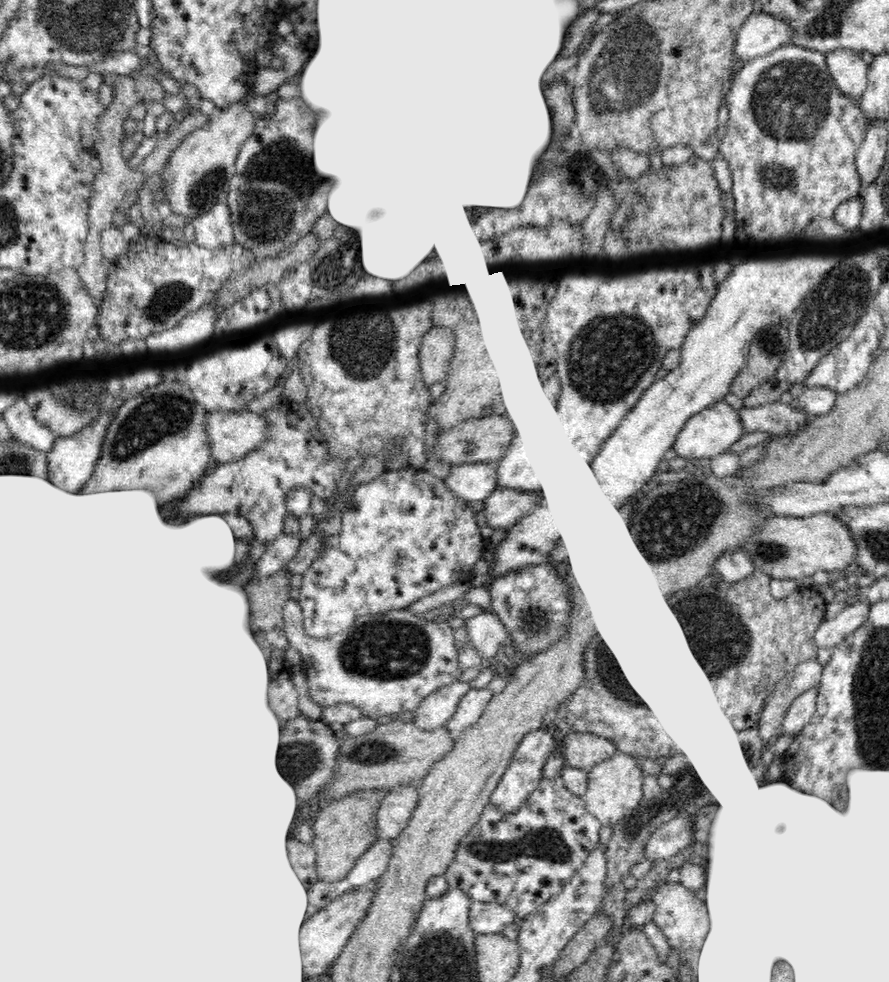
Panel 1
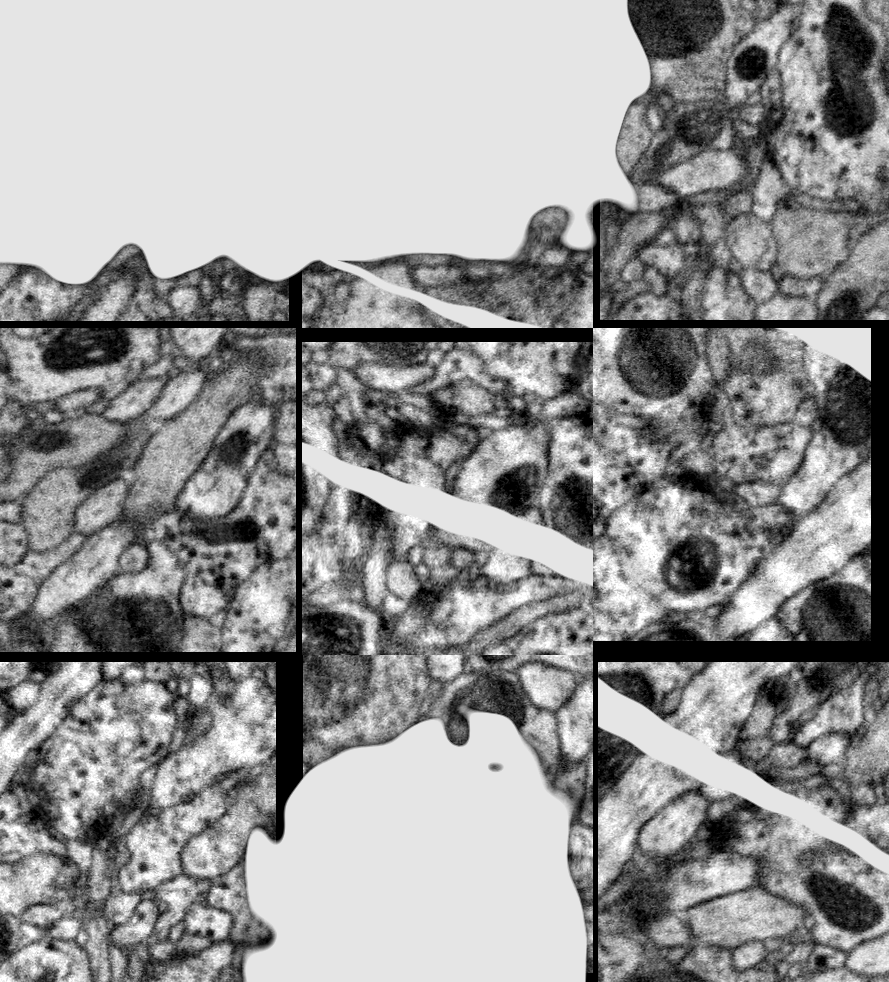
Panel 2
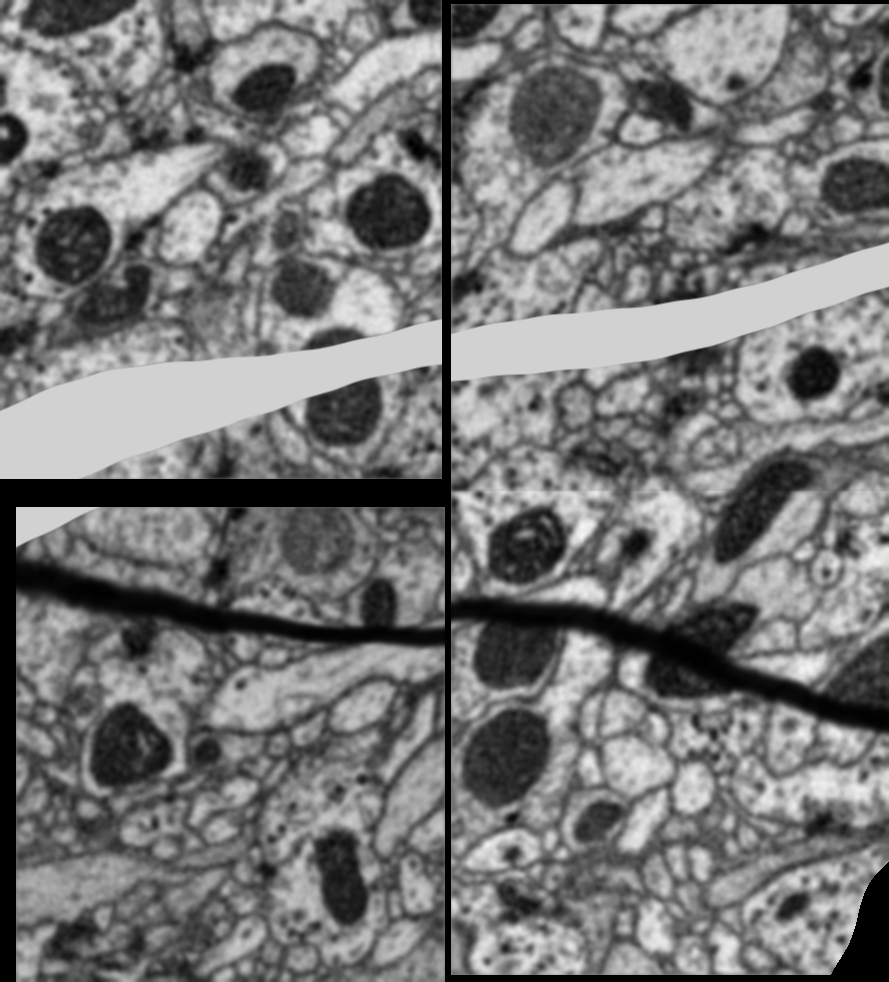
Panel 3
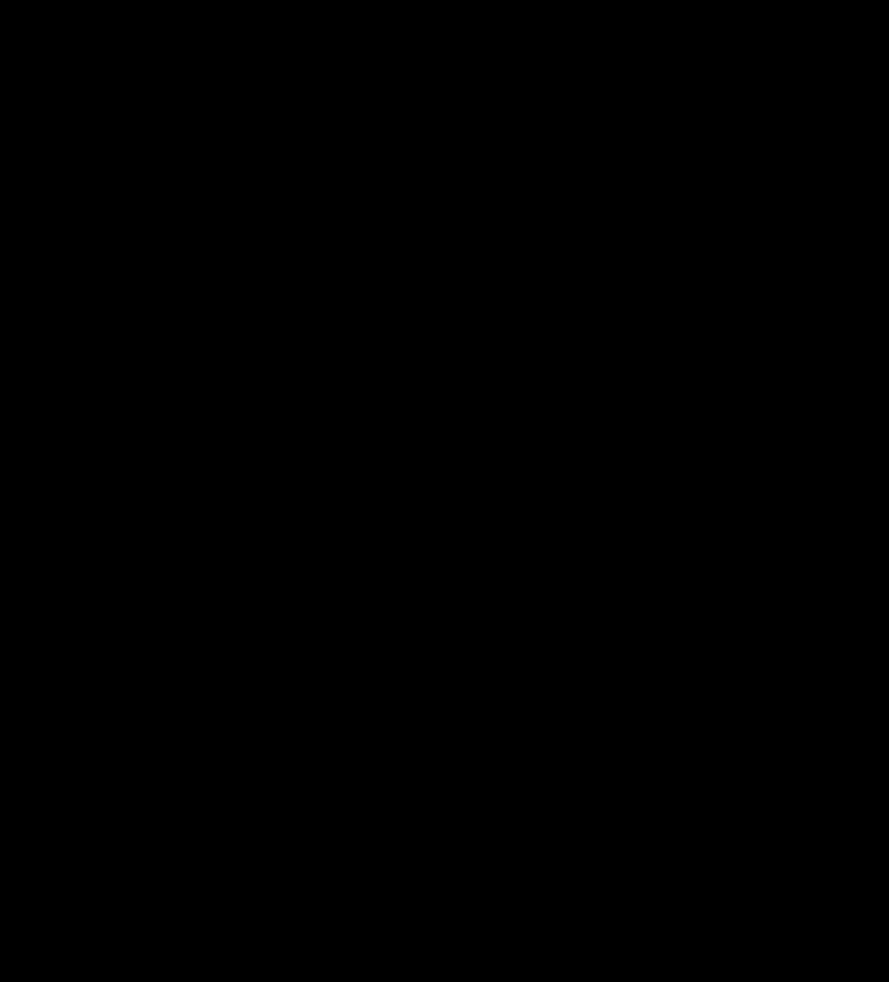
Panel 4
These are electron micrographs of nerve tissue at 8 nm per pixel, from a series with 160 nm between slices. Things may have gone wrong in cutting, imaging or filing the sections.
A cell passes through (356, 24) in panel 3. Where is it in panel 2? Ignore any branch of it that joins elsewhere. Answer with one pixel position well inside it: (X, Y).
(401, 581)

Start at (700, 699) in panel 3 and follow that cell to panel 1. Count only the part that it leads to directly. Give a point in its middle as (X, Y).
(524, 774)

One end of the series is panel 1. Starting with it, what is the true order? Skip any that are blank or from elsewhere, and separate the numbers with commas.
1, 2, 3

